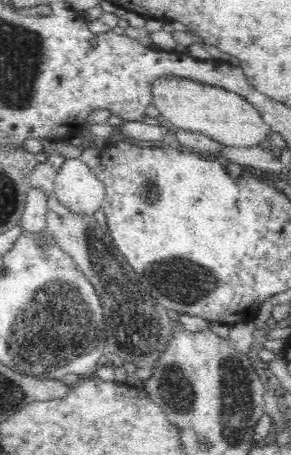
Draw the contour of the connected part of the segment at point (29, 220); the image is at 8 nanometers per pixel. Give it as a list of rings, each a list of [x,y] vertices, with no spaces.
[[[31,187],[26,193],[26,205],[21,219],[23,233],[47,231],[48,195],[39,187]]]

